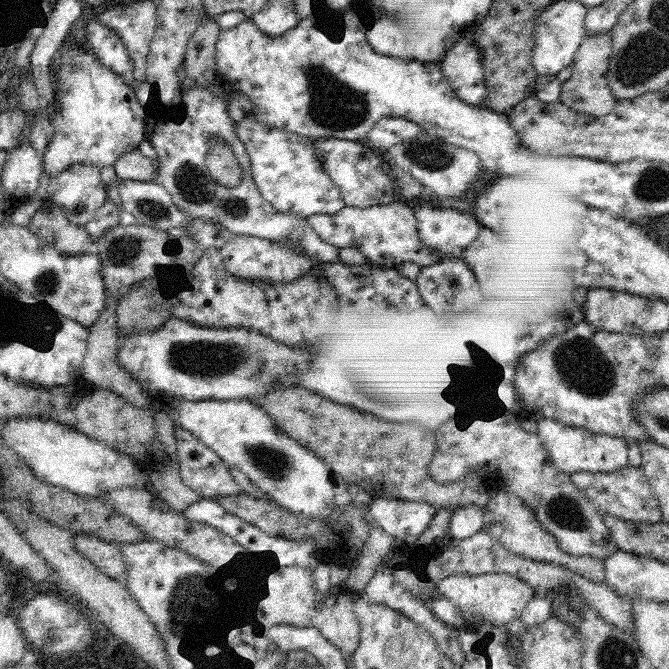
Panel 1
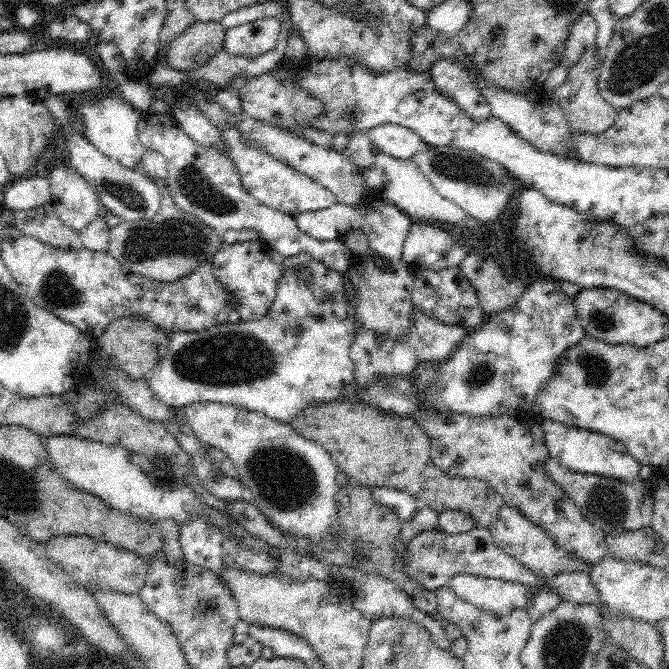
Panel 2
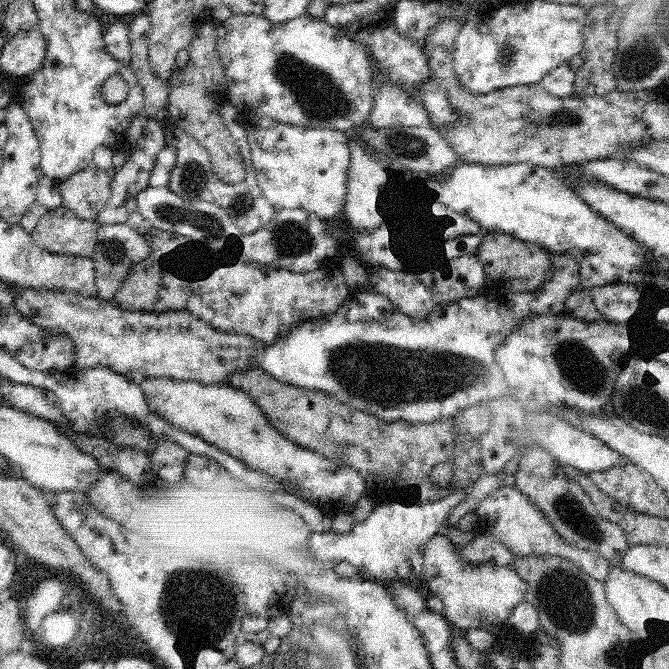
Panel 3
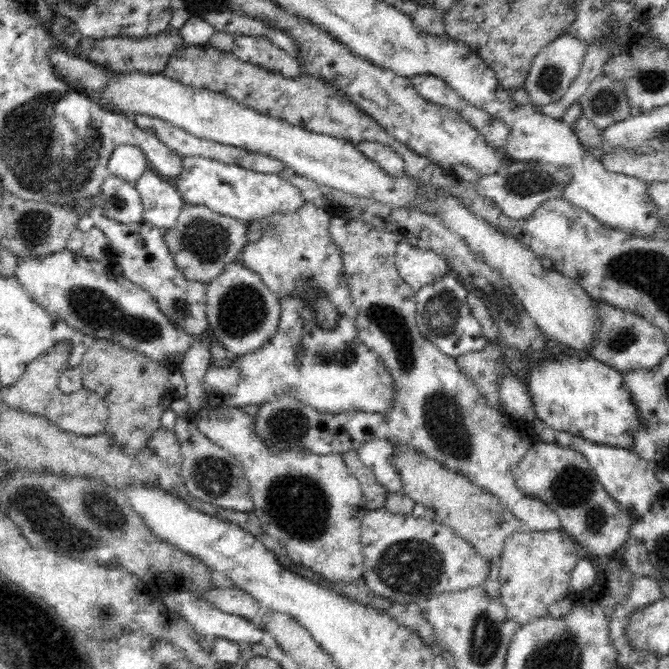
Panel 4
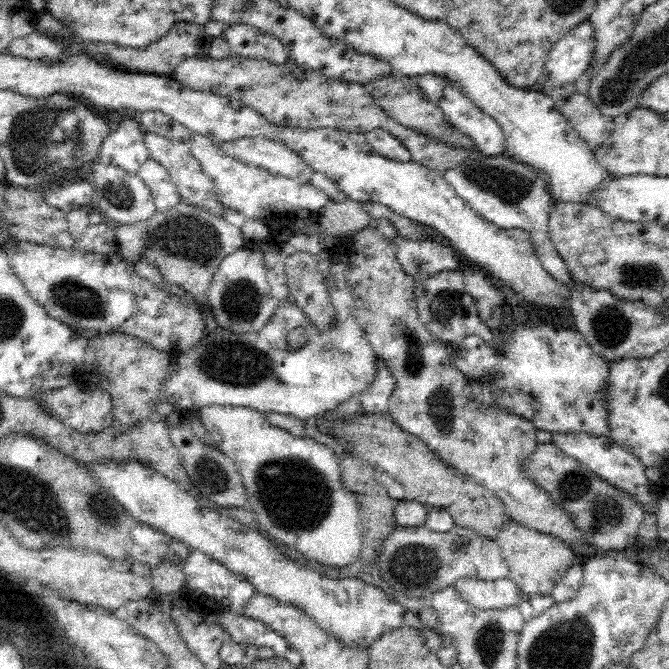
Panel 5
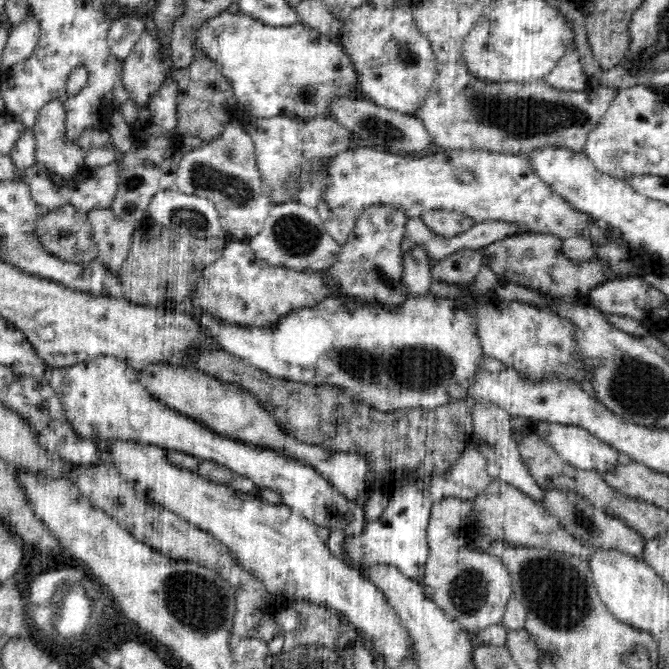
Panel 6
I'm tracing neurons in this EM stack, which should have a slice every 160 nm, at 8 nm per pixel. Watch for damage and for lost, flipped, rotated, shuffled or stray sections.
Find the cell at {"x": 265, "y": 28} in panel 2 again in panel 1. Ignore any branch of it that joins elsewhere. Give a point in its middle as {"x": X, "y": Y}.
{"x": 279, "y": 16}

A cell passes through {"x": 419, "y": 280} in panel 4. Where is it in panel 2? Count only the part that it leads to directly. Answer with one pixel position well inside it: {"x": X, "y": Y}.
{"x": 426, "y": 249}

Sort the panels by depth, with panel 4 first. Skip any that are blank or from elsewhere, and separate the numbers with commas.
4, 5, 2, 1, 3, 6

